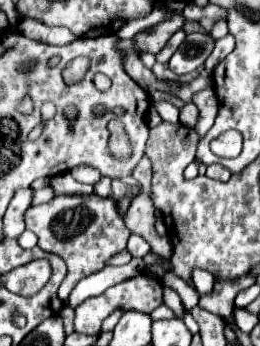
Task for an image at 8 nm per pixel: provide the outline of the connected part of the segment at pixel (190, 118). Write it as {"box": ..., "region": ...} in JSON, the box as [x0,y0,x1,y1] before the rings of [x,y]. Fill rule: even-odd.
{"box":[181,101,199,127],"region":[[[189,101],[189,103],[185,103],[185,105],[181,107],[181,123],[183,123],[185,127],[195,127],[197,115],[199,115],[199,111],[197,111],[197,105],[195,105],[193,101]]]}

